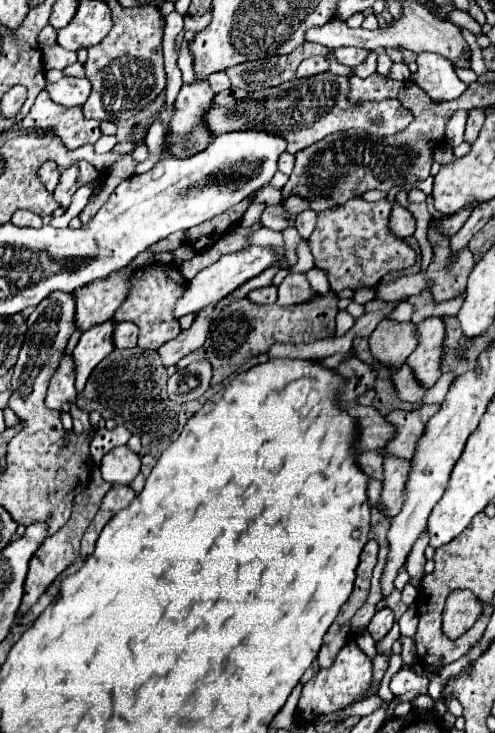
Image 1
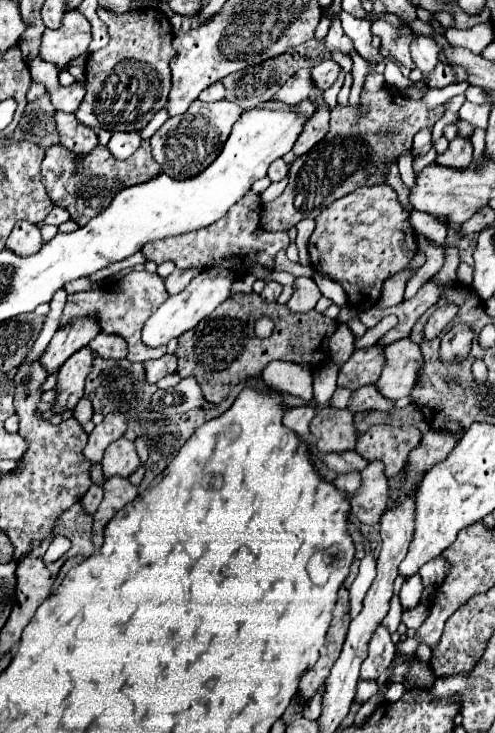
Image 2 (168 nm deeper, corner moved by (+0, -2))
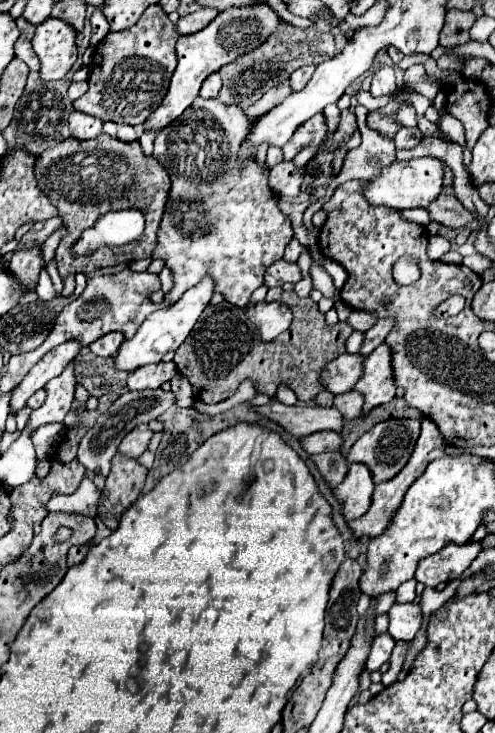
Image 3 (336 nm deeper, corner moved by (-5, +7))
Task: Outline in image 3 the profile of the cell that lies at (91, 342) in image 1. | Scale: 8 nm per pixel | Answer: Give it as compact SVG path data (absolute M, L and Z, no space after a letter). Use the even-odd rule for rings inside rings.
M70 362L66 366L66 370L56 380L48 382L48 388L46 388L48 398L46 398L46 402L38 410L34 410L30 420L28 420L30 436L40 426L64 420L64 416L68 414L70 404L74 400L74 386L76 386L76 376L74 376L74 364Z

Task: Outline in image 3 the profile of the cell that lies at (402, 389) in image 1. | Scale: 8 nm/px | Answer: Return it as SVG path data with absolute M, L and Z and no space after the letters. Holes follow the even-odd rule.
M350 390L350 392L338 394L334 398L332 406L340 410L340 414L344 416L344 422L350 422L362 414L362 396L360 396L360 392Z

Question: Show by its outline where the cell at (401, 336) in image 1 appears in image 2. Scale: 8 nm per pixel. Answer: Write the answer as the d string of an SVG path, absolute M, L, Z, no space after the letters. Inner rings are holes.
M375 343L371 347L357 349L351 359L339 371L339 387L347 387L351 391L371 385L377 381L379 373L385 367L385 347Z

